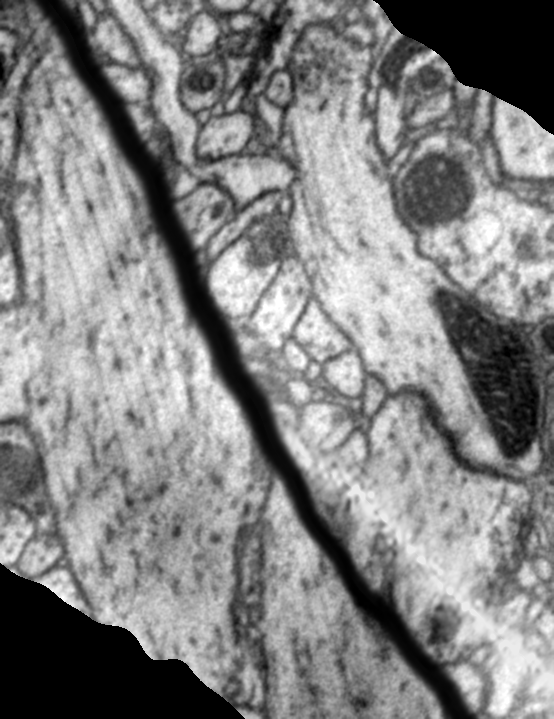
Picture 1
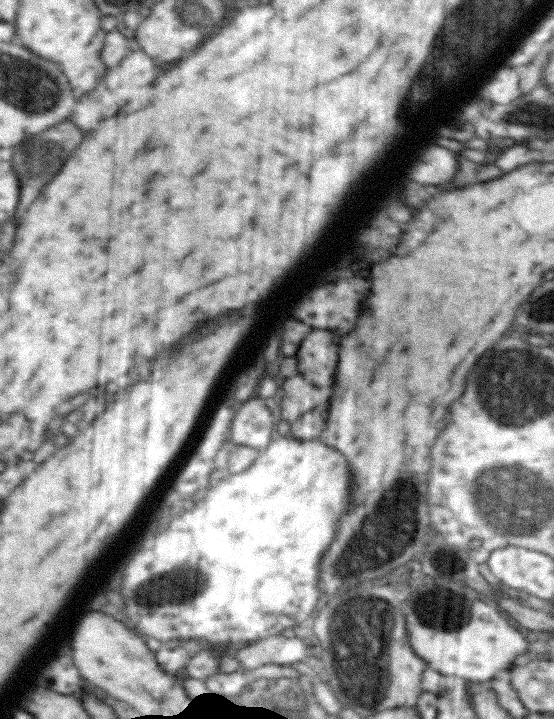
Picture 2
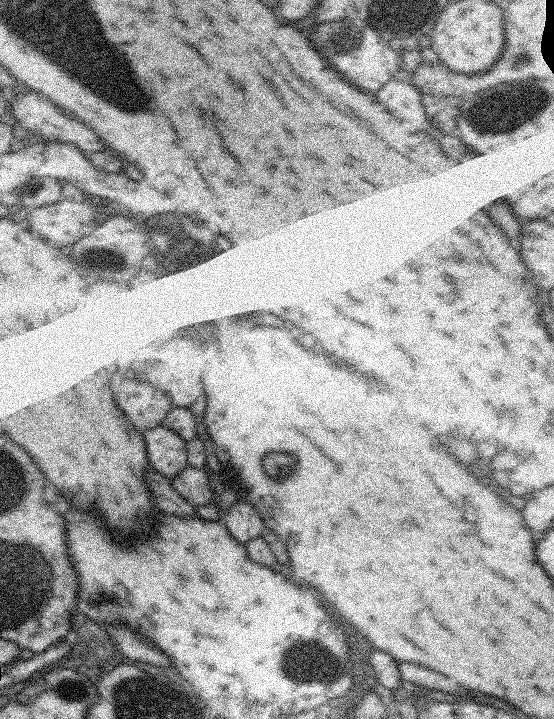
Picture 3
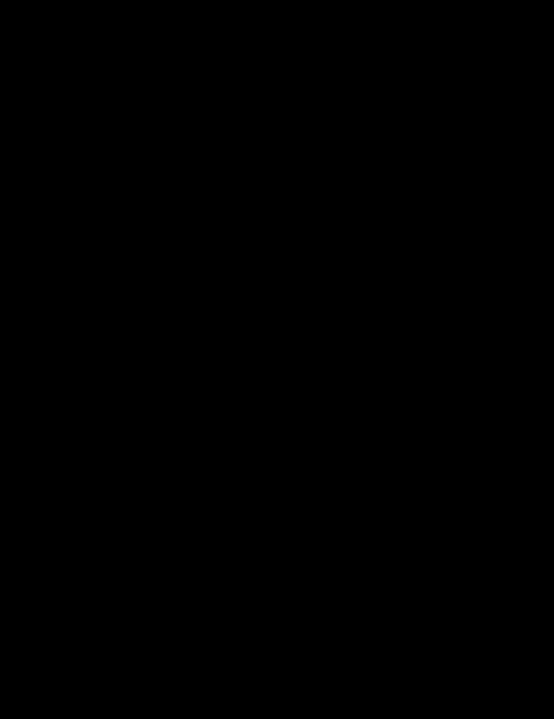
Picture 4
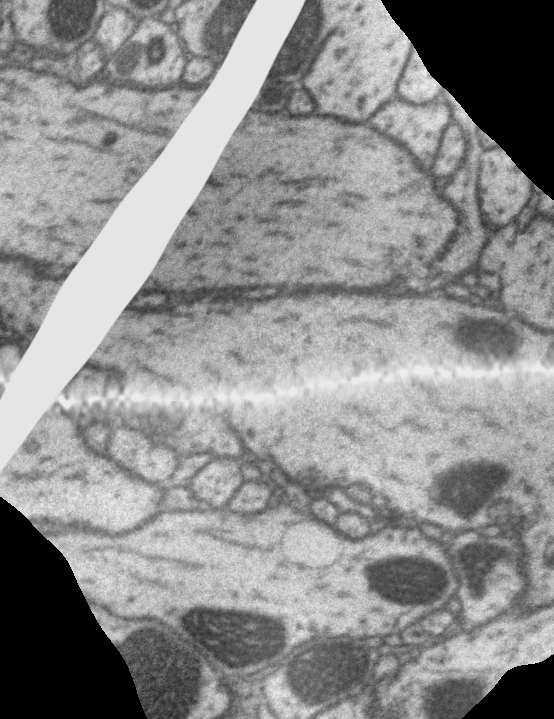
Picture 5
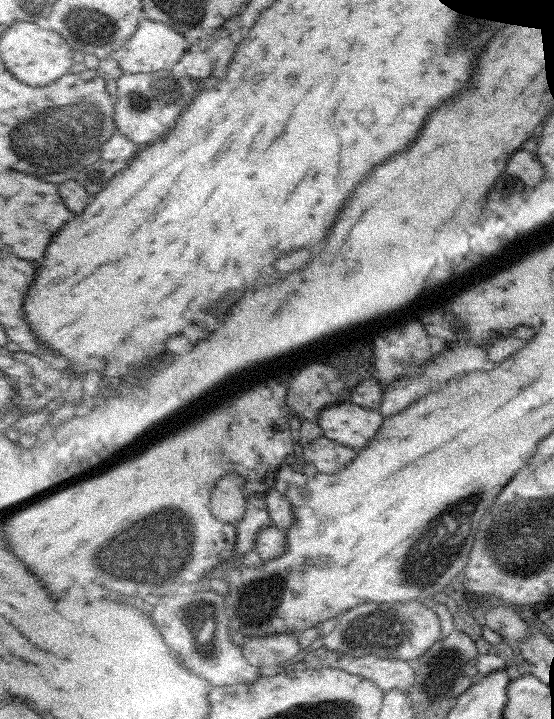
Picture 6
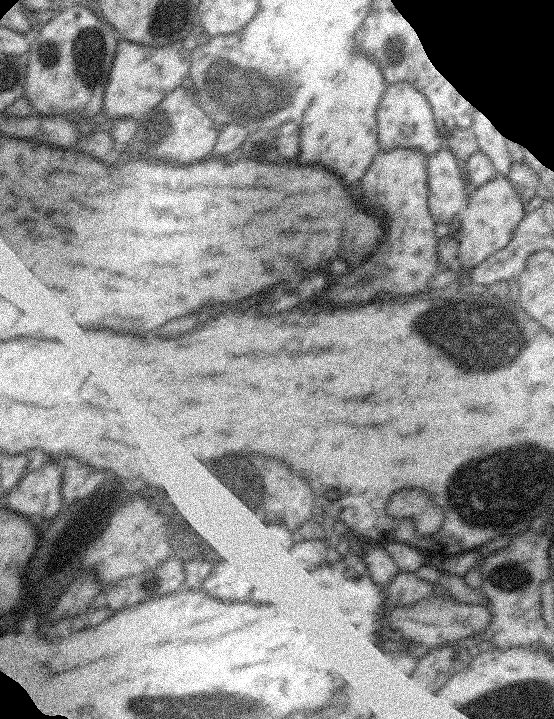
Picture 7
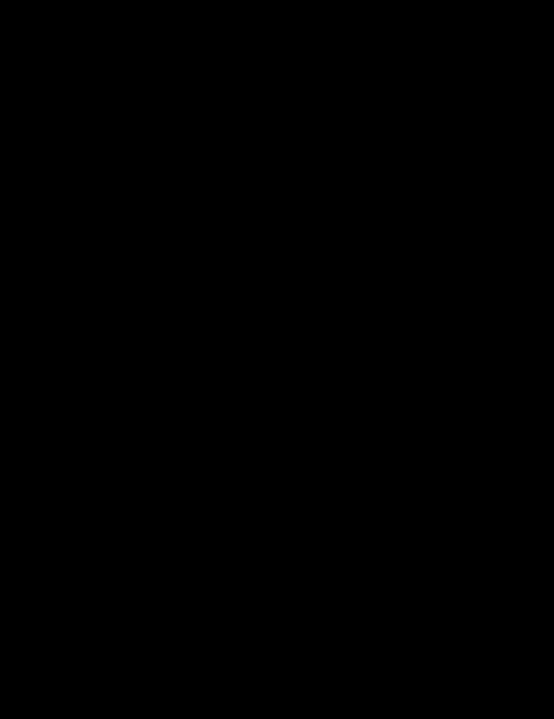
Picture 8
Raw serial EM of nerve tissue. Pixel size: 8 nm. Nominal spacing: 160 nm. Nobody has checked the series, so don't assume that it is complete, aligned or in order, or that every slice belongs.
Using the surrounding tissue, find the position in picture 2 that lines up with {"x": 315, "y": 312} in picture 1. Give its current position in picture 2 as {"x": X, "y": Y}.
{"x": 326, "y": 341}

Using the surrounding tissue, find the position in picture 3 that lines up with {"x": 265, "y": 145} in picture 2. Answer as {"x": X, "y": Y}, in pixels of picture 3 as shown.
{"x": 285, "y": 149}

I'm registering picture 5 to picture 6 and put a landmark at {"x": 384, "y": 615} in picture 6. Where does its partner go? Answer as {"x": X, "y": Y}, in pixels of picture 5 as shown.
{"x": 295, "y": 659}

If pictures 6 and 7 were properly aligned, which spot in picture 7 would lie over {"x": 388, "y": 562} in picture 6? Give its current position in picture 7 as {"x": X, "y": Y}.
{"x": 309, "y": 679}

